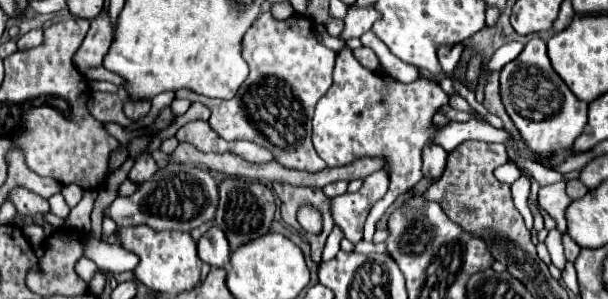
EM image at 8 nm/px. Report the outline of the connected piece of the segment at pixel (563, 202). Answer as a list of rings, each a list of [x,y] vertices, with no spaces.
[[[552,183],[552,185],[540,187],[540,193],[538,193],[540,207],[556,221],[556,229],[560,233],[566,233],[564,211],[570,205],[570,197],[566,195],[564,189],[566,189],[566,183]]]

